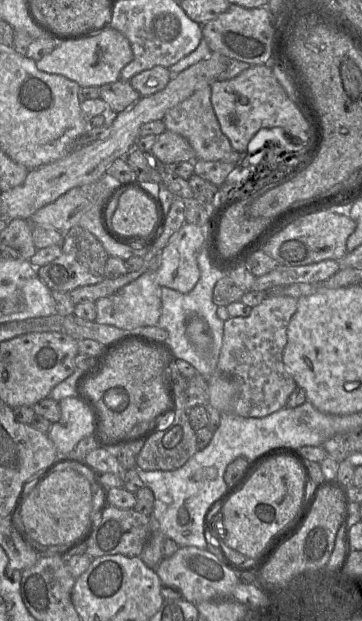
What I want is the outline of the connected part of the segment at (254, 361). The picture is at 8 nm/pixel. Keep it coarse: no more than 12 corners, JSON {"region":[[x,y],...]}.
{"region":[[267,296],[224,322],[218,360],[239,383],[232,412],[286,407],[282,355],[298,299]]}

